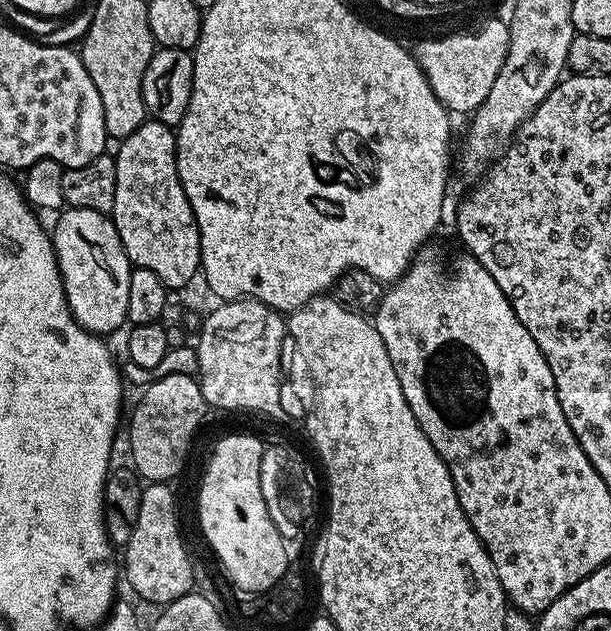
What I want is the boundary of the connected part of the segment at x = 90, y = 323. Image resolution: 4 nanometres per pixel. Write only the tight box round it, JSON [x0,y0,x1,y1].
[50,208,134,335]

